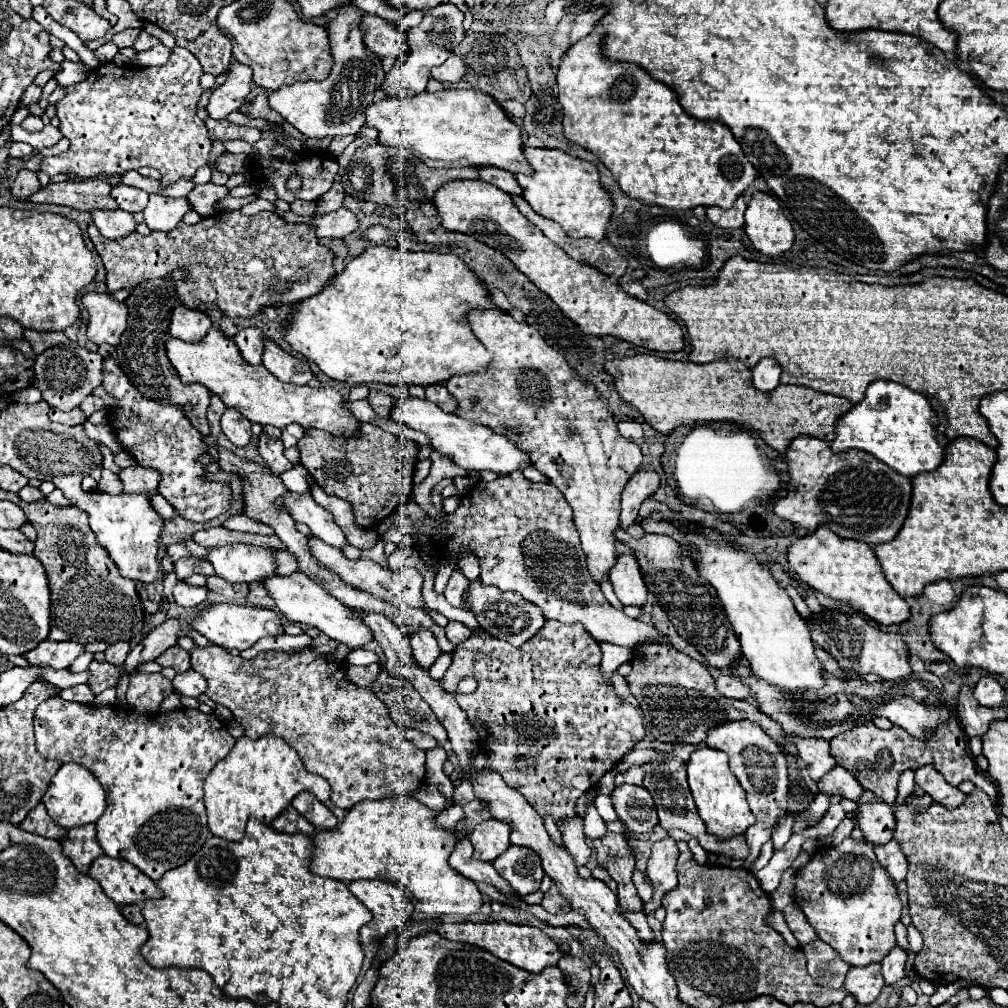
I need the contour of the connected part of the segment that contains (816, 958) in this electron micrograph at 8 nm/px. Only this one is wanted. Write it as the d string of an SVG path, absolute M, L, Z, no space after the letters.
M816 938L810 944L802 946L802 952L808 960L808 972L816 980L816 984L826 988L844 988L846 972L850 970L850 966L830 944Z

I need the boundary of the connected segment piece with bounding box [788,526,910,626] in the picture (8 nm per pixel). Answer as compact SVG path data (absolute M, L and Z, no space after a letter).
M826 526L816 528L814 532L796 538L794 544L788 546L788 564L792 572L806 582L812 590L832 598L834 602L842 602L852 606L854 610L866 614L878 624L900 624L910 616L910 608L898 592L886 584L882 568L874 556L874 550L862 542L840 538L830 532Z

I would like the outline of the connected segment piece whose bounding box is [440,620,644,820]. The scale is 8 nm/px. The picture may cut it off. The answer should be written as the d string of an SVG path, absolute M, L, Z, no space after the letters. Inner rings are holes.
M550 620L542 626L542 632L536 632L518 648L480 628L454 648L452 664L440 680L444 690L454 692L460 708L478 732L480 746L490 754L486 768L496 770L508 786L516 788L526 800L530 800L538 814L550 814L554 820L574 816L574 804L584 790L594 788L598 780L618 760L622 760L638 740L644 738L640 712L632 704L620 700L614 694L614 688L604 684L600 676L600 658L602 654L598 642L586 632L586 628L582 628L582 624L566 626ZM466 676L476 678L478 682L478 688L472 694L456 692L458 682ZM516 756L526 756L526 772L514 770Z

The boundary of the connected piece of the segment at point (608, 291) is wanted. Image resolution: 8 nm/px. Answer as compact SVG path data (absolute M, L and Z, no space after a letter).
M450 180L450 184L442 184L434 194L434 206L446 230L470 234L486 246L500 250L530 278L530 282L536 284L538 290L546 292L546 296L550 296L550 300L558 304L584 334L616 336L634 346L658 352L682 350L682 328L668 314L628 296L616 280L610 280L596 268L572 260L558 244L548 240L518 212L506 192L482 180Z

